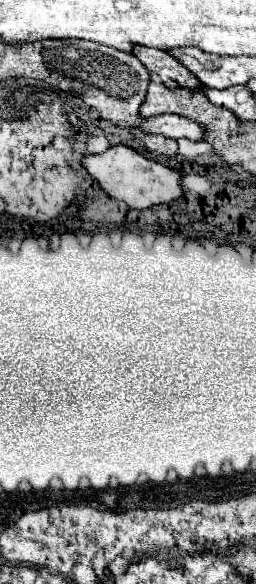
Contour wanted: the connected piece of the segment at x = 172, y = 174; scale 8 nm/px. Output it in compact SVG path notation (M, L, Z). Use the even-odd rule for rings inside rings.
M117 144L101 154L95 156L85 156L81 160L81 166L87 170L87 174L99 184L99 188L113 200L125 202L129 208L135 210L145 210L157 204L169 204L175 198L183 196L181 190L181 172L171 170L159 162L147 160L145 156L137 154L133 148Z

